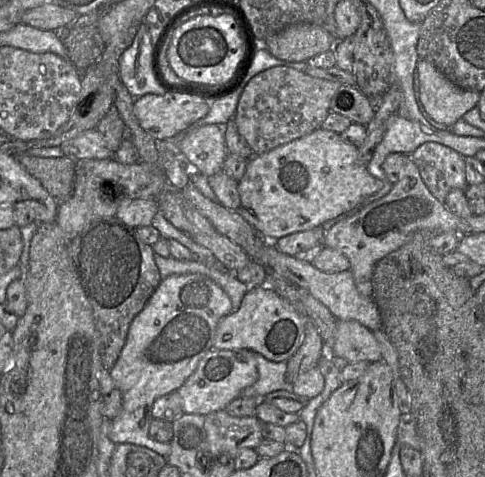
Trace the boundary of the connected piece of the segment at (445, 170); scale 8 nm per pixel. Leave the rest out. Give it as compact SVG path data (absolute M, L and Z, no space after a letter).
M427 142L410 157L428 190L440 202L444 202L451 190L464 191L467 188L465 157L455 150L436 142Z

